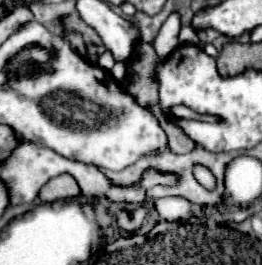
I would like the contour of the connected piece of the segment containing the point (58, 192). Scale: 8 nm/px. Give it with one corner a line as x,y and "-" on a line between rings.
60,174
52,178
50,182
44,184
40,190
40,200
42,202
56,202
56,200
70,200
80,196
80,186
70,174

